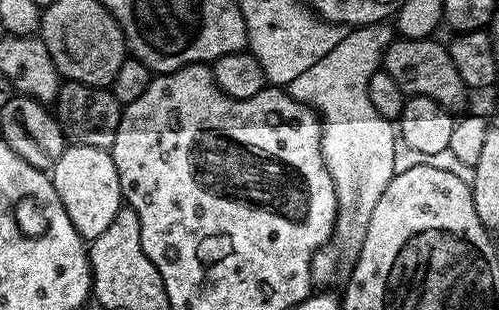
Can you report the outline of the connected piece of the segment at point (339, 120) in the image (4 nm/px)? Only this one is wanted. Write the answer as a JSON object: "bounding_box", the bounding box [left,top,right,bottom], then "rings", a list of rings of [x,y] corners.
{"bounding_box":[286,21,398,289],"rings":[[[388,21],[351,28],[331,52],[286,86],[294,100],[313,107],[322,121],[321,155],[337,191],[338,215],[333,238],[313,255],[310,270],[311,282],[322,289],[333,281],[342,265],[351,266],[358,259],[372,212],[398,169],[395,126],[373,108],[368,94],[368,81],[381,68],[384,52],[395,37],[395,26]]]}

